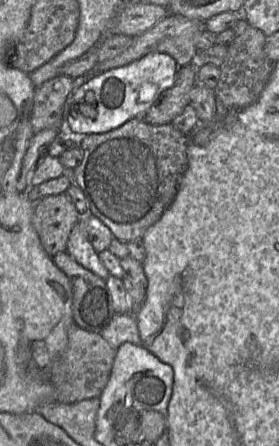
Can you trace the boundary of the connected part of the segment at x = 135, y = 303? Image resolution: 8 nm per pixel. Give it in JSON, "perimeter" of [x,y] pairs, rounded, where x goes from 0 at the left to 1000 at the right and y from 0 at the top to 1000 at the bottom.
{"perimeter":[[[455,574],[430,581],[441,603],[441,635],[462,659],[466,700],[484,704],[505,688],[523,666],[527,621],[509,590]]]}

